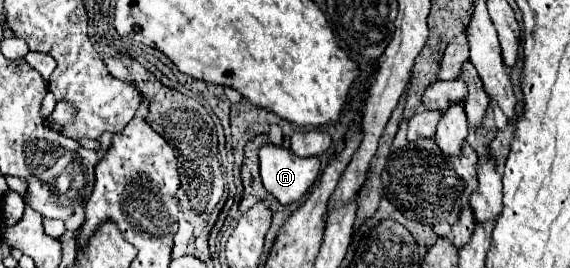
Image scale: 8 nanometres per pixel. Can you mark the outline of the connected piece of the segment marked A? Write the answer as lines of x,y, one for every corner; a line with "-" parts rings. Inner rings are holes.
267,145
259,151
259,165
265,189
281,205
299,201
321,173
319,157
303,159
277,145

